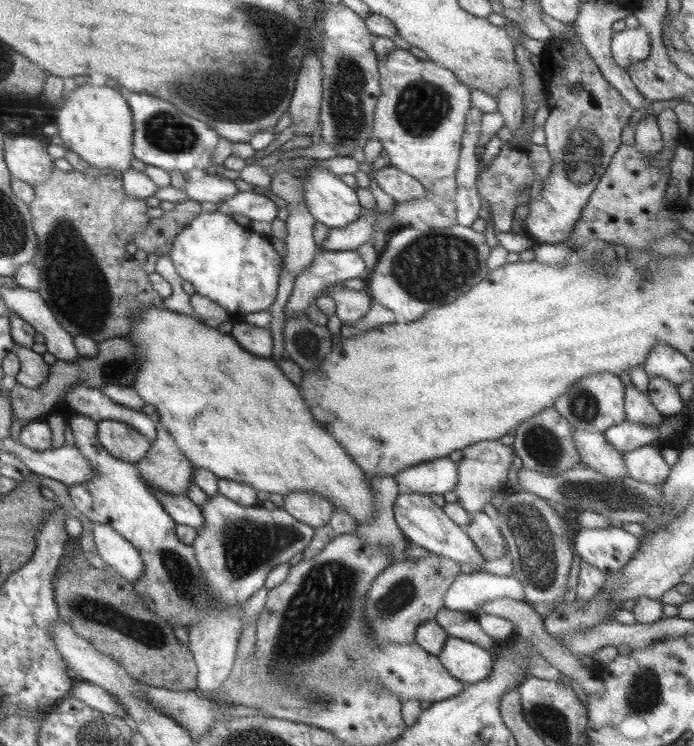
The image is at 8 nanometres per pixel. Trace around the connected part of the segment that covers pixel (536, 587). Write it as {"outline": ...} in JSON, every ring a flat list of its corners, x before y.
{"outline":[[526,491,509,494,496,511,498,529,509,549,507,556,512,559,512,575,523,584,523,601,529,604,561,602,567,590,571,550,567,543,568,532,559,514,546,500]]}

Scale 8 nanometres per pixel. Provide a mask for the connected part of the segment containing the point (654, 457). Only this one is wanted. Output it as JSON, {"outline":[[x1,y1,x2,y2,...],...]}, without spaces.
{"outline":[[658,443,621,453,625,474,629,478,647,484,662,484,669,474,670,466,661,457,661,445]]}

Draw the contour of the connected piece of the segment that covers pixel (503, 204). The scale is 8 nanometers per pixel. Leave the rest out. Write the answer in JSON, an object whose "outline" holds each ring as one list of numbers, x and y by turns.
{"outline":[[509,142,501,143,497,156,485,170,479,170,475,180,477,192,483,200,486,200,490,210,490,216,499,232,510,232,513,211,517,206,517,193,525,191,523,186,531,186,535,180,531,160,520,146,512,146]]}

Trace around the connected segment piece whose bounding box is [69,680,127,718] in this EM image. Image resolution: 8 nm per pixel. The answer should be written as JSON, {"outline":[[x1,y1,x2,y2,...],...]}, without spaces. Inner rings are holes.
{"outline":[[75,680,69,690,70,695,79,699,89,706,103,712,103,714,111,714,123,718,127,712,125,708,115,700,107,690,103,690,101,686,95,686,87,681]]}

